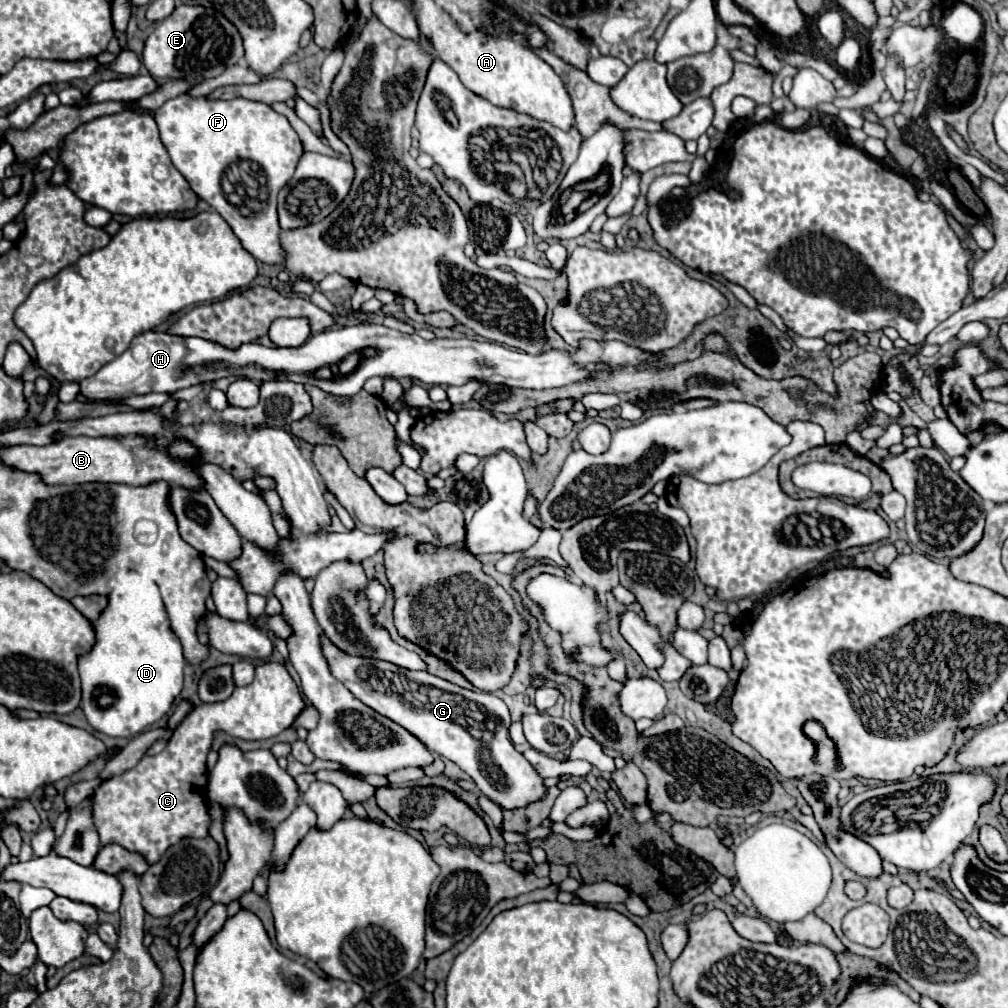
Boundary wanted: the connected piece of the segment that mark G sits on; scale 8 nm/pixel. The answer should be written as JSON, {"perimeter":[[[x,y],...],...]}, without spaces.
{"perimeter":[[[322,636],[322,650],[332,674],[366,706],[390,718],[416,736],[430,752],[456,762],[474,782],[482,796],[504,810],[518,810],[546,796],[544,778],[514,748],[508,738],[510,714],[506,704],[488,692],[466,690],[424,670],[408,670],[384,660],[348,656]]]}

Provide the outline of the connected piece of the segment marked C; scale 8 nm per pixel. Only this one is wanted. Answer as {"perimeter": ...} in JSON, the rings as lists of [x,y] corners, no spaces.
{"perimeter":[[[266,660],[256,666],[256,678],[250,686],[236,688],[236,692],[226,700],[226,702],[216,702],[216,704],[200,704],[196,706],[174,730],[170,742],[166,748],[156,754],[156,756],[144,756],[132,770],[114,776],[110,780],[104,780],[104,784],[94,792],[94,824],[100,834],[100,844],[110,844],[116,842],[122,848],[130,852],[140,852],[146,856],[148,864],[154,864],[160,860],[160,856],[166,852],[170,844],[176,844],[184,836],[206,836],[210,818],[206,812],[206,782],[208,782],[208,772],[206,772],[206,754],[212,744],[212,732],[222,730],[232,738],[240,740],[262,740],[262,738],[272,738],[284,732],[294,724],[298,714],[306,708],[304,696],[290,676],[288,668],[284,662],[274,662]]]}

